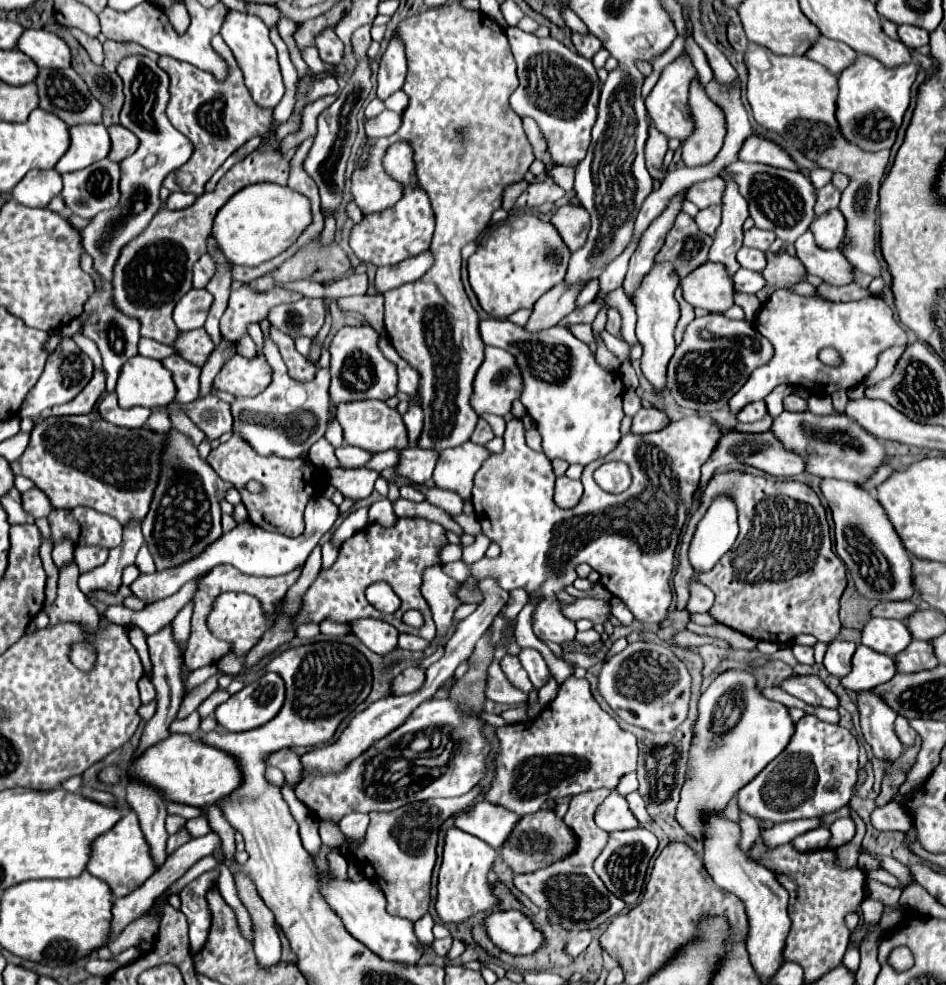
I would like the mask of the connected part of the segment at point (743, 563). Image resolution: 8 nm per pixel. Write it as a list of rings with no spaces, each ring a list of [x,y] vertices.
[[[740,470],[714,474],[700,508],[690,516],[682,536],[680,564],[673,577],[677,608],[685,609],[689,598],[692,566],[686,556],[688,544],[712,500],[722,494],[728,494],[738,506],[740,534],[734,548],[710,572],[700,576],[716,594],[708,614],[754,640],[786,644],[798,634],[812,634],[820,642],[832,642],[842,626],[838,610],[846,590],[846,568],[832,552],[826,510],[818,494],[808,484],[796,480],[770,480]]]

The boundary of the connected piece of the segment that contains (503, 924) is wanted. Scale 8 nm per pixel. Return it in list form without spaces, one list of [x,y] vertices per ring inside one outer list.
[[[518,910],[488,914],[484,930],[494,946],[508,954],[532,954],[542,944],[542,934]]]

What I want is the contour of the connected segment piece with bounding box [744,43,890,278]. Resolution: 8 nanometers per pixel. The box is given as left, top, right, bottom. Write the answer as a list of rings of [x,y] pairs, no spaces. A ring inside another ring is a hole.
[[[749,43],[744,55],[748,70],[746,98],[752,106],[754,120],[770,130],[780,134],[790,146],[800,150],[806,158],[816,160],[820,168],[832,172],[842,172],[852,178],[850,186],[844,190],[840,200],[840,212],[846,218],[846,232],[852,236],[852,248],[848,248],[846,258],[856,270],[862,270],[870,276],[878,276],[880,262],[874,254],[878,246],[876,238],[876,206],[878,190],[888,164],[888,150],[880,152],[862,152],[856,146],[842,140],[836,124],[836,96],[838,82],[832,72],[820,66],[806,56],[778,56],[768,48]]]

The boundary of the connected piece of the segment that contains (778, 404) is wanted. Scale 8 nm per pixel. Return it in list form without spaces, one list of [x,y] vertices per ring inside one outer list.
[[[780,386],[780,388],[776,388],[776,390],[768,396],[766,406],[768,406],[768,414],[770,414],[772,418],[778,418],[778,416],[784,412],[784,408],[782,408],[782,398],[784,398],[786,394],[790,394],[790,392],[792,392],[790,386]]]

